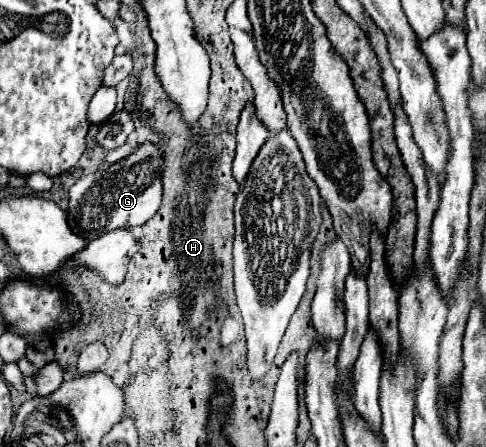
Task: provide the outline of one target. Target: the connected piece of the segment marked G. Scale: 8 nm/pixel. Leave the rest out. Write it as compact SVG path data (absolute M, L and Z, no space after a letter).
M155 143L139 145L127 159L101 167L81 177L69 191L69 225L83 239L93 241L115 227L137 227L147 223L161 207L163 197L163 151Z

